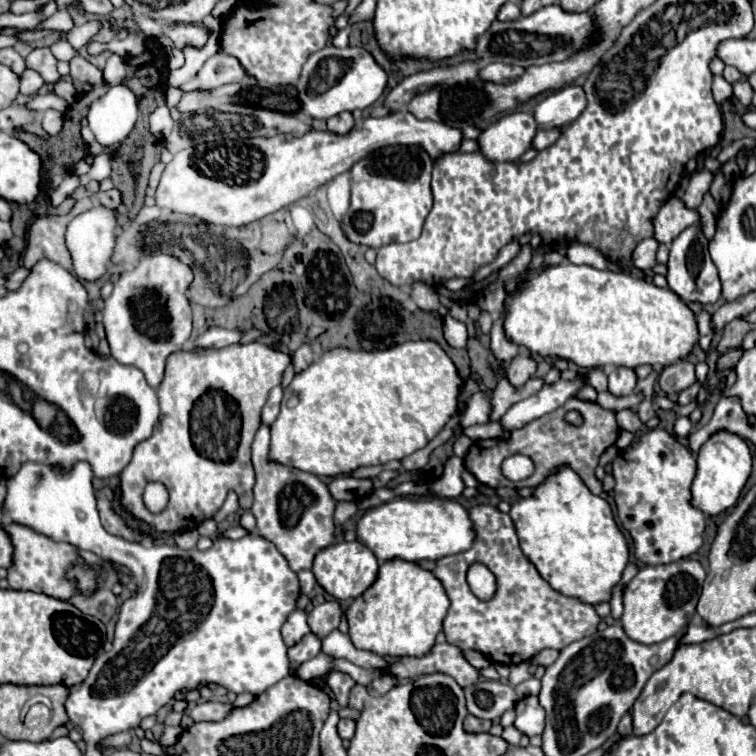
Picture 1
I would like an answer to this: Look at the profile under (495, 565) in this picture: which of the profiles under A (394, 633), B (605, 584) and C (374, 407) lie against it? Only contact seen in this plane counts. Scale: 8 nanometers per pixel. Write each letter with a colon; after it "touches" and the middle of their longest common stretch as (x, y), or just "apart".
A: touches (446, 595)
B: touches (538, 571)
C: apart

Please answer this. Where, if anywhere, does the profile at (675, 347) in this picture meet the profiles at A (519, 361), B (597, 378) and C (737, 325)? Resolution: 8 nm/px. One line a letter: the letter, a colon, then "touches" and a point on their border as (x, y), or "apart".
A: touches (529, 350)
B: touches (594, 368)
C: apart

